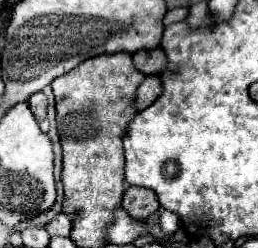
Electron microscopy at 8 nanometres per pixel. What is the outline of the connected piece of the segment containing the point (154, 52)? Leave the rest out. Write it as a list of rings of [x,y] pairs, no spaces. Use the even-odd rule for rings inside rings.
[[[159,47],[157,49],[143,49],[133,55],[133,65],[145,75],[159,75],[165,69],[167,59],[165,59],[163,49],[159,49]]]

